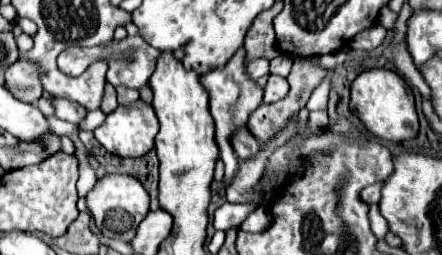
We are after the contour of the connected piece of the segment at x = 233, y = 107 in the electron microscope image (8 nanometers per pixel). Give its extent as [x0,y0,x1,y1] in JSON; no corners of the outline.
[201,48,263,188]

